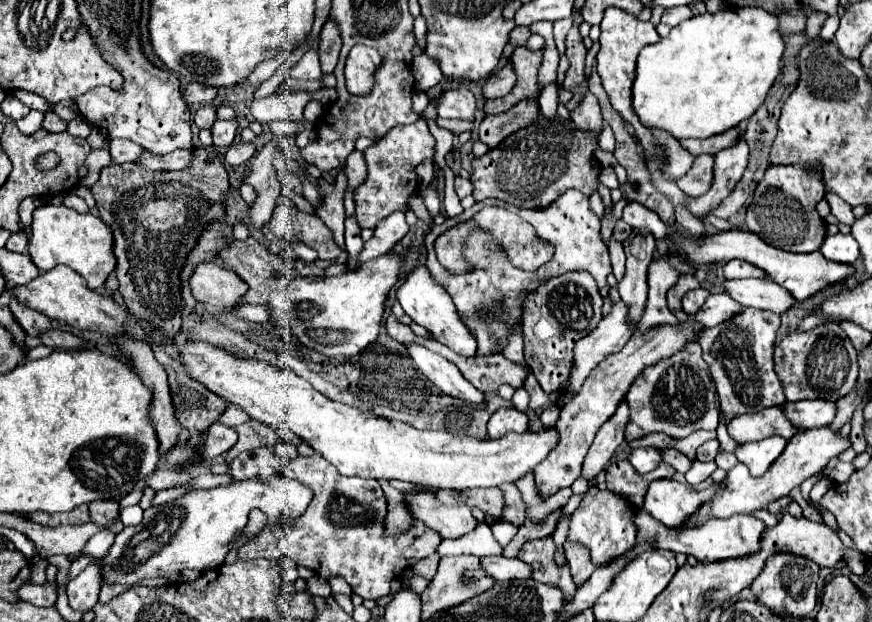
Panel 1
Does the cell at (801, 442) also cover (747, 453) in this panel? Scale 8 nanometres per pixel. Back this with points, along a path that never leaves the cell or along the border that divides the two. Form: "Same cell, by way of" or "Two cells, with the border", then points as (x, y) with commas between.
Two cells, with the border (739, 462), (744, 463), (748, 467), (752, 477), (763, 477), (776, 462), (776, 459), (784, 452), (787, 440)

